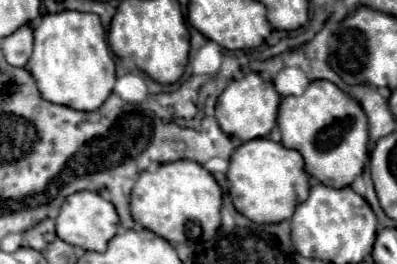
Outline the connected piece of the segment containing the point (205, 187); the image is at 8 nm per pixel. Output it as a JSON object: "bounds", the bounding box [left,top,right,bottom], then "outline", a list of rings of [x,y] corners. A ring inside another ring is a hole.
{"bounds":[130,161,222,245],"outline":[[[172,161],[162,163],[156,171],[144,171],[138,175],[136,185],[130,197],[132,219],[142,227],[164,237],[168,243],[178,245],[190,239],[208,241],[216,235],[220,227],[220,207],[222,207],[222,189],[196,161]],[[192,223],[198,225],[200,233],[192,235]]]}

